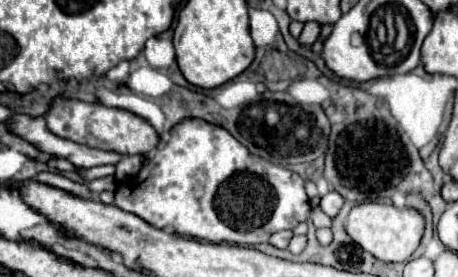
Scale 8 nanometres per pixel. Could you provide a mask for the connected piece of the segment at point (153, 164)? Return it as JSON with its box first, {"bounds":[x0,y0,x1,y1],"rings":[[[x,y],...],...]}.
{"bounds":[115,119,309,245],"rings":[[[185,119],[173,129],[169,145],[157,151],[155,159],[145,161],[137,177],[121,183],[115,193],[115,205],[123,211],[135,213],[153,227],[171,227],[179,235],[203,239],[209,243],[255,245],[265,243],[271,233],[295,229],[309,217],[309,197],[303,179],[279,165],[251,155],[233,135],[223,127],[215,127],[201,119]]]}

